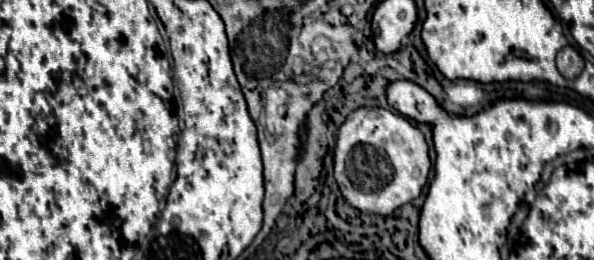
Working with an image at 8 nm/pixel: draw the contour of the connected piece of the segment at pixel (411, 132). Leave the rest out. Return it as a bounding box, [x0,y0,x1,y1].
[334,107,430,215]

